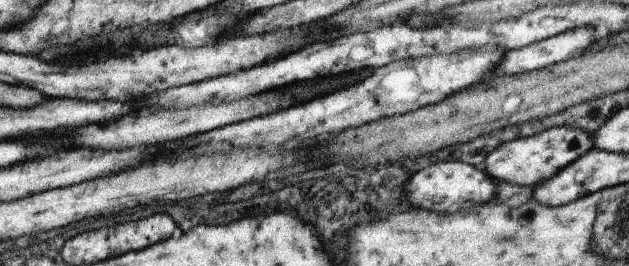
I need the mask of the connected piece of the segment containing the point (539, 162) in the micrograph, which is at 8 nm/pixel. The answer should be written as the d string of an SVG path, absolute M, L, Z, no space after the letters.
M554 127L548 131L534 134L528 139L518 139L506 145L500 145L486 156L481 166L496 181L520 184L521 186L537 186L554 177L561 169L592 150L594 138L578 127Z

